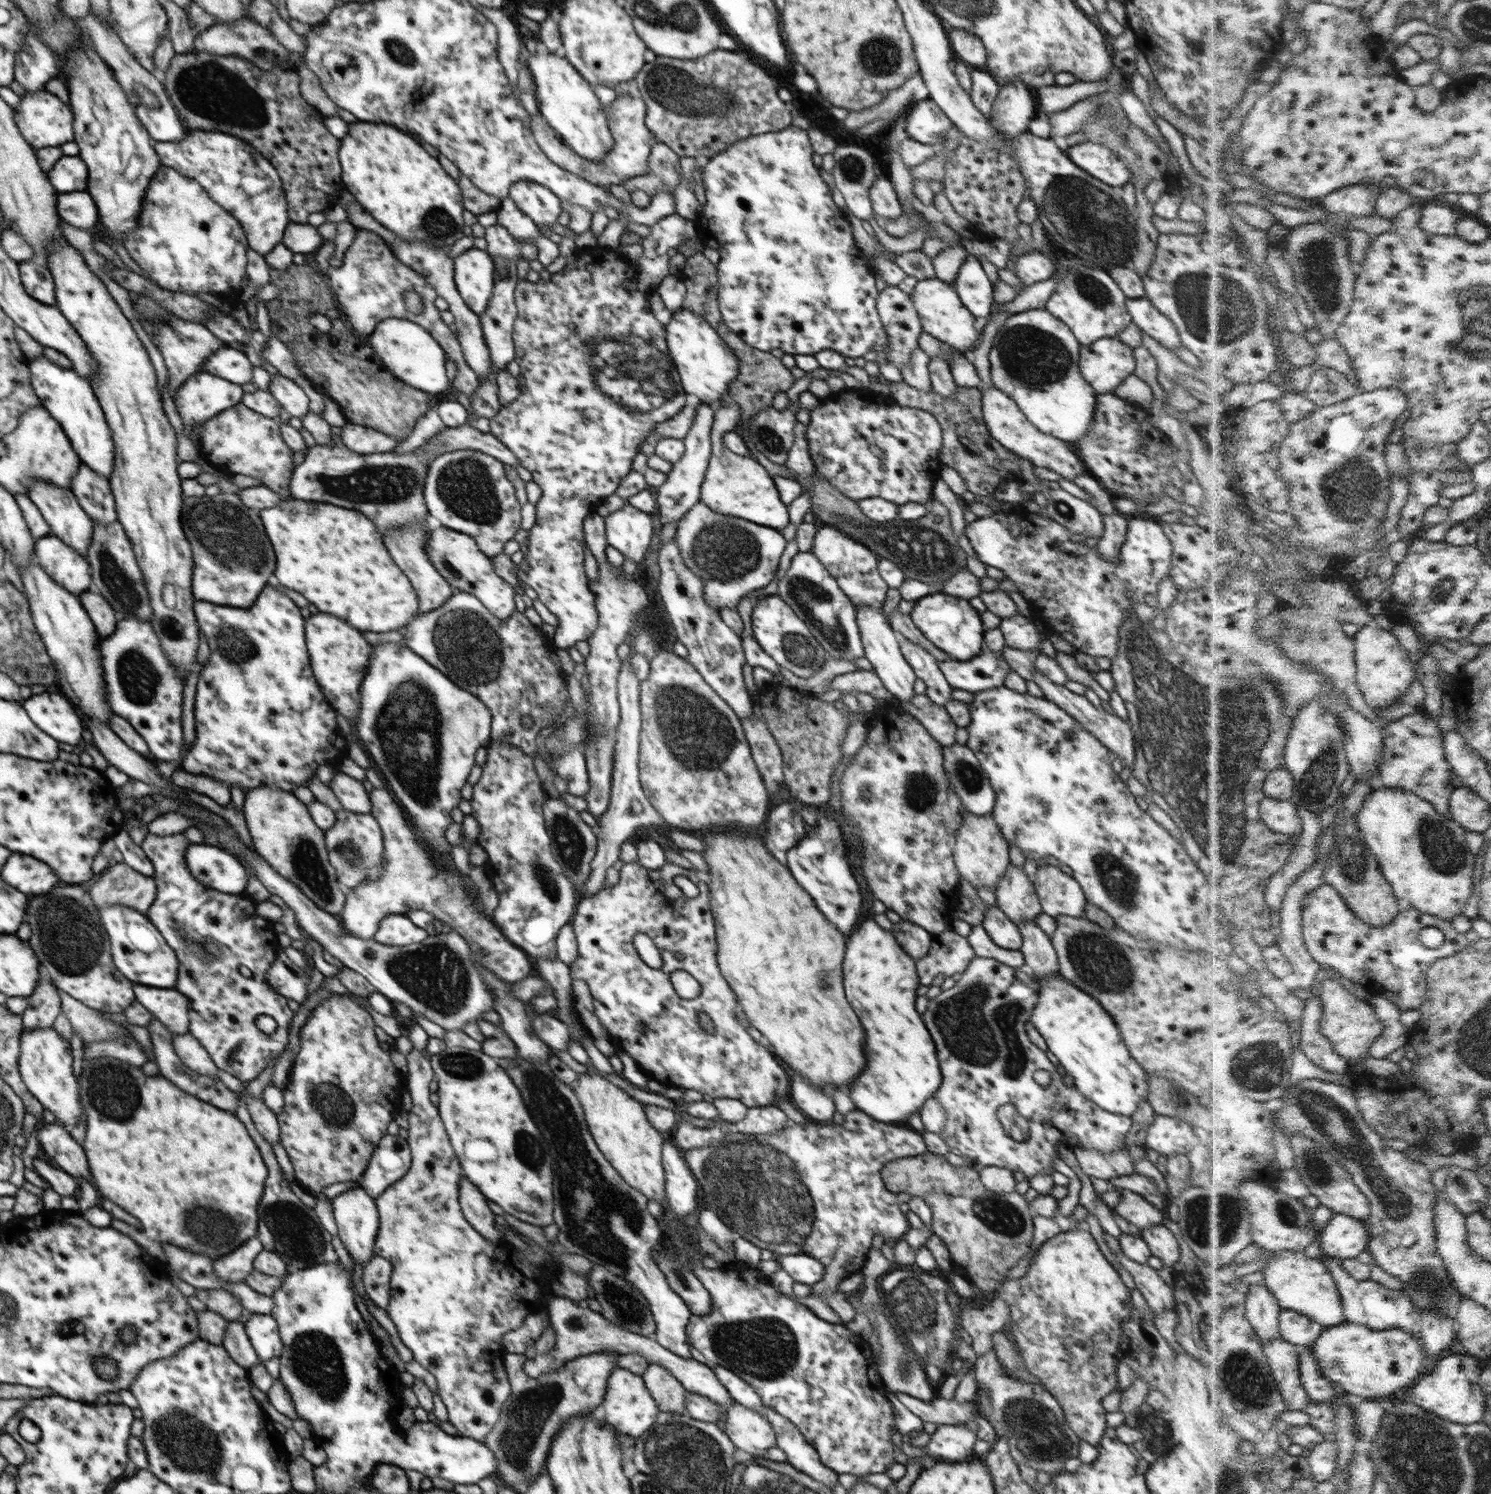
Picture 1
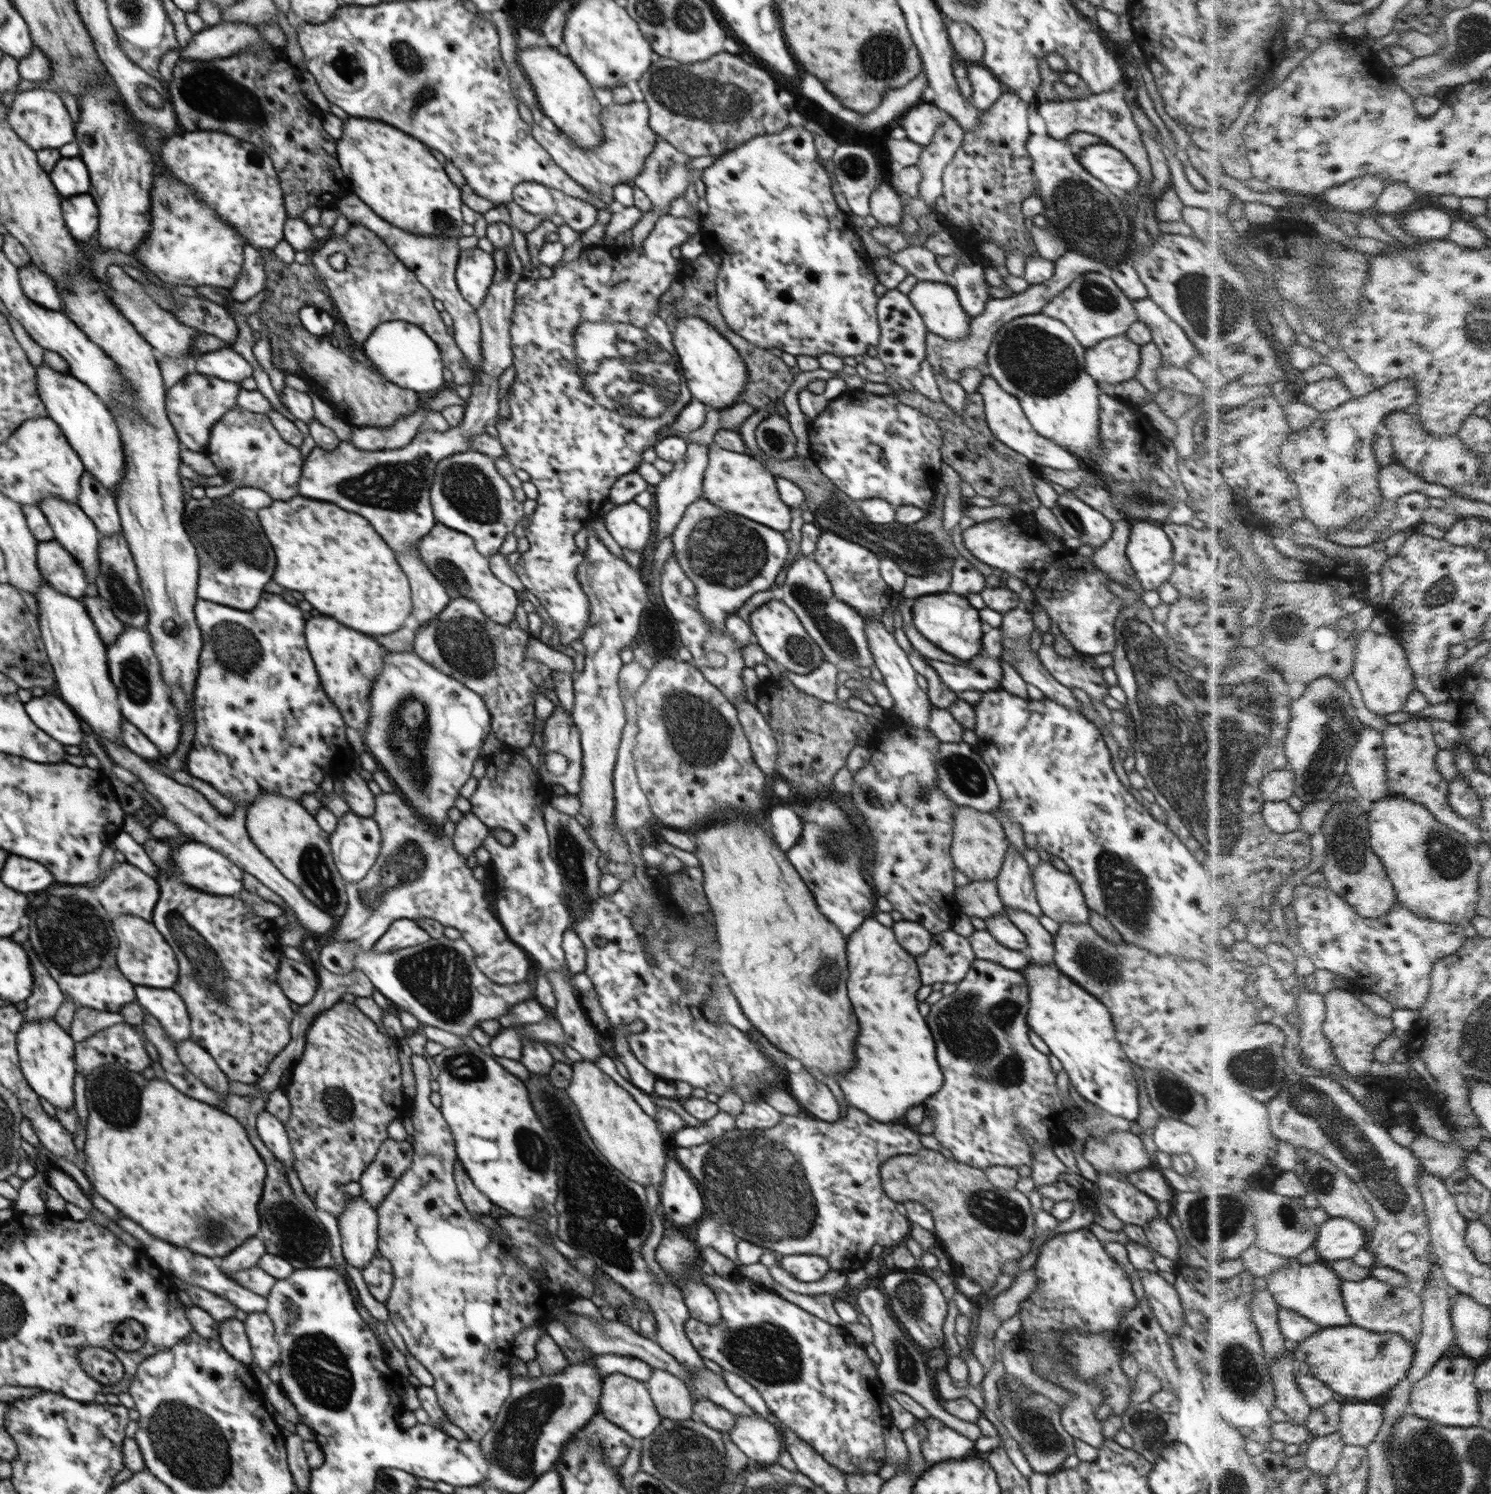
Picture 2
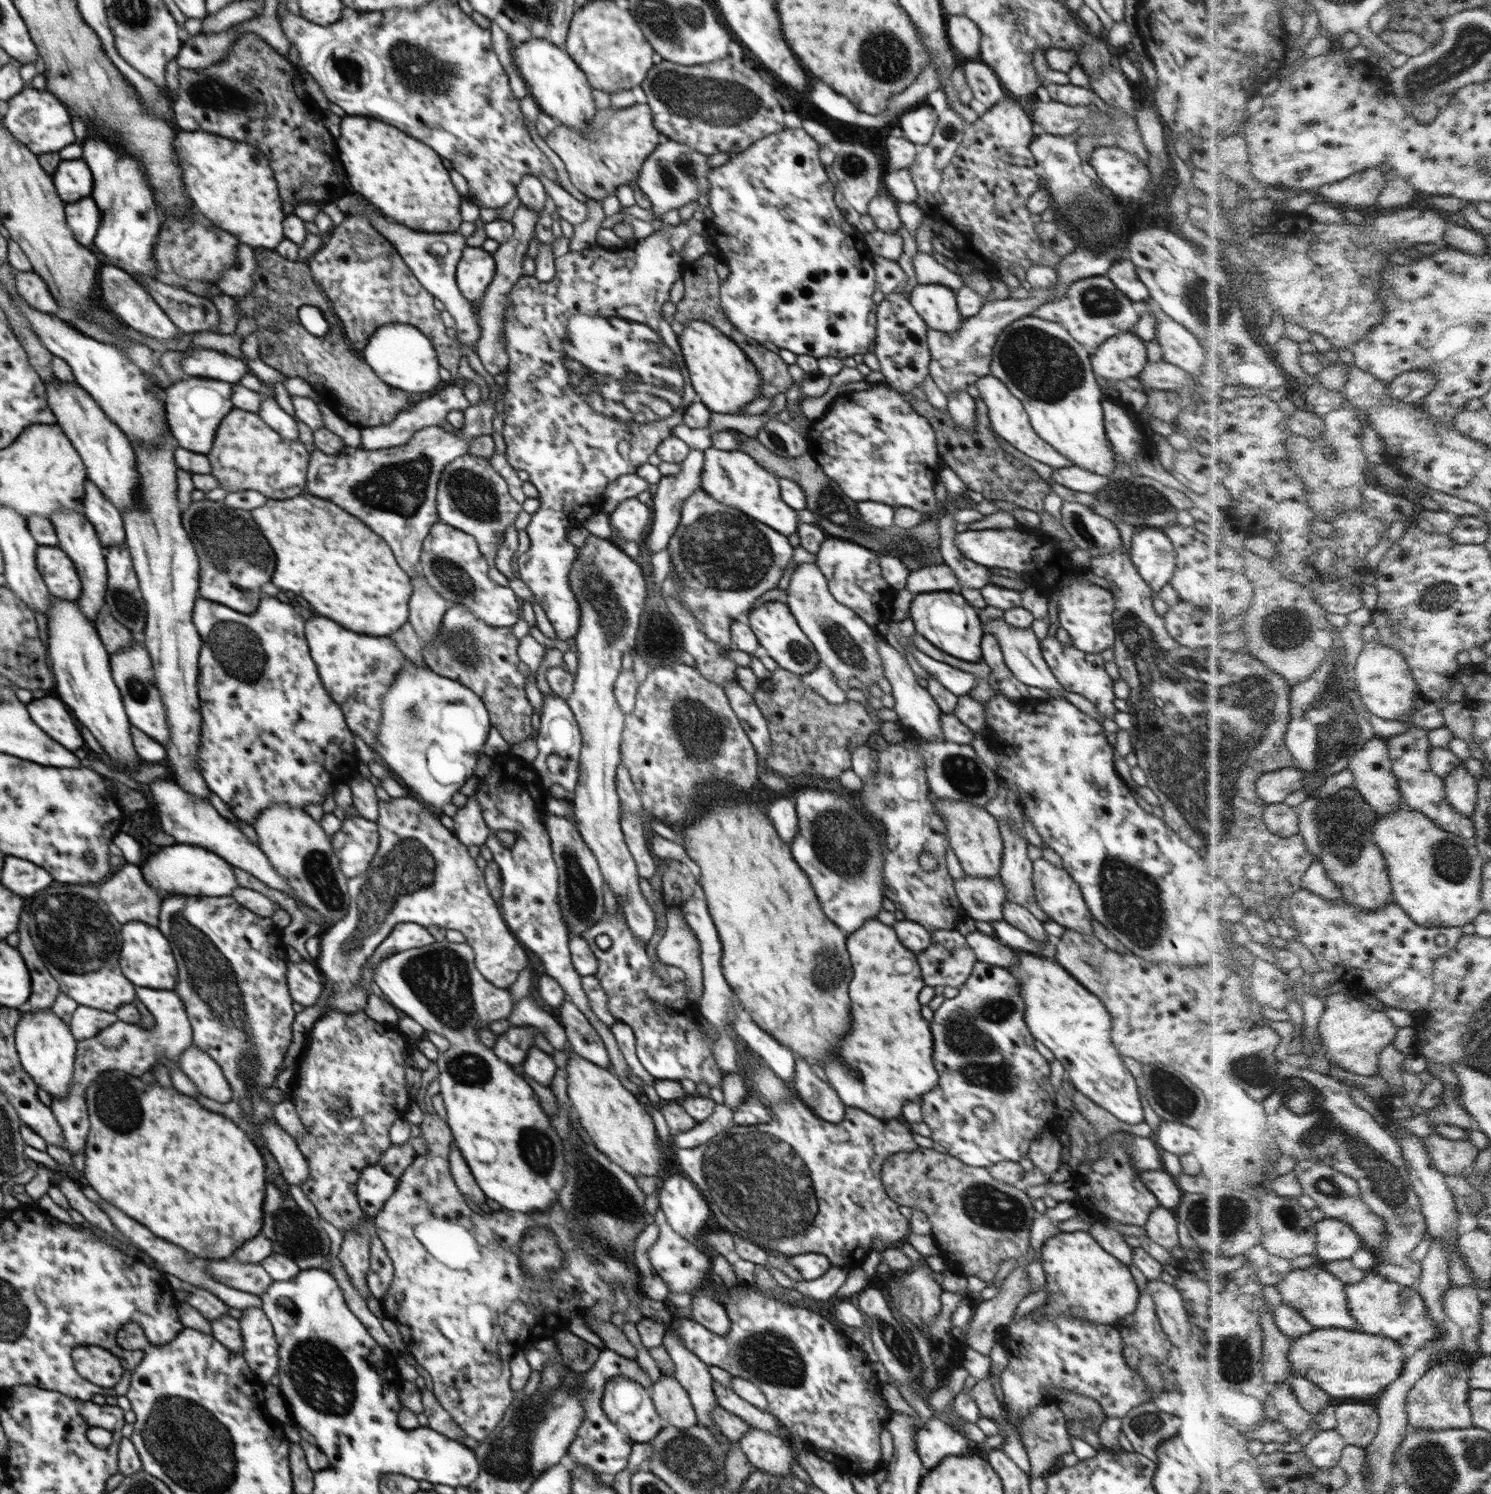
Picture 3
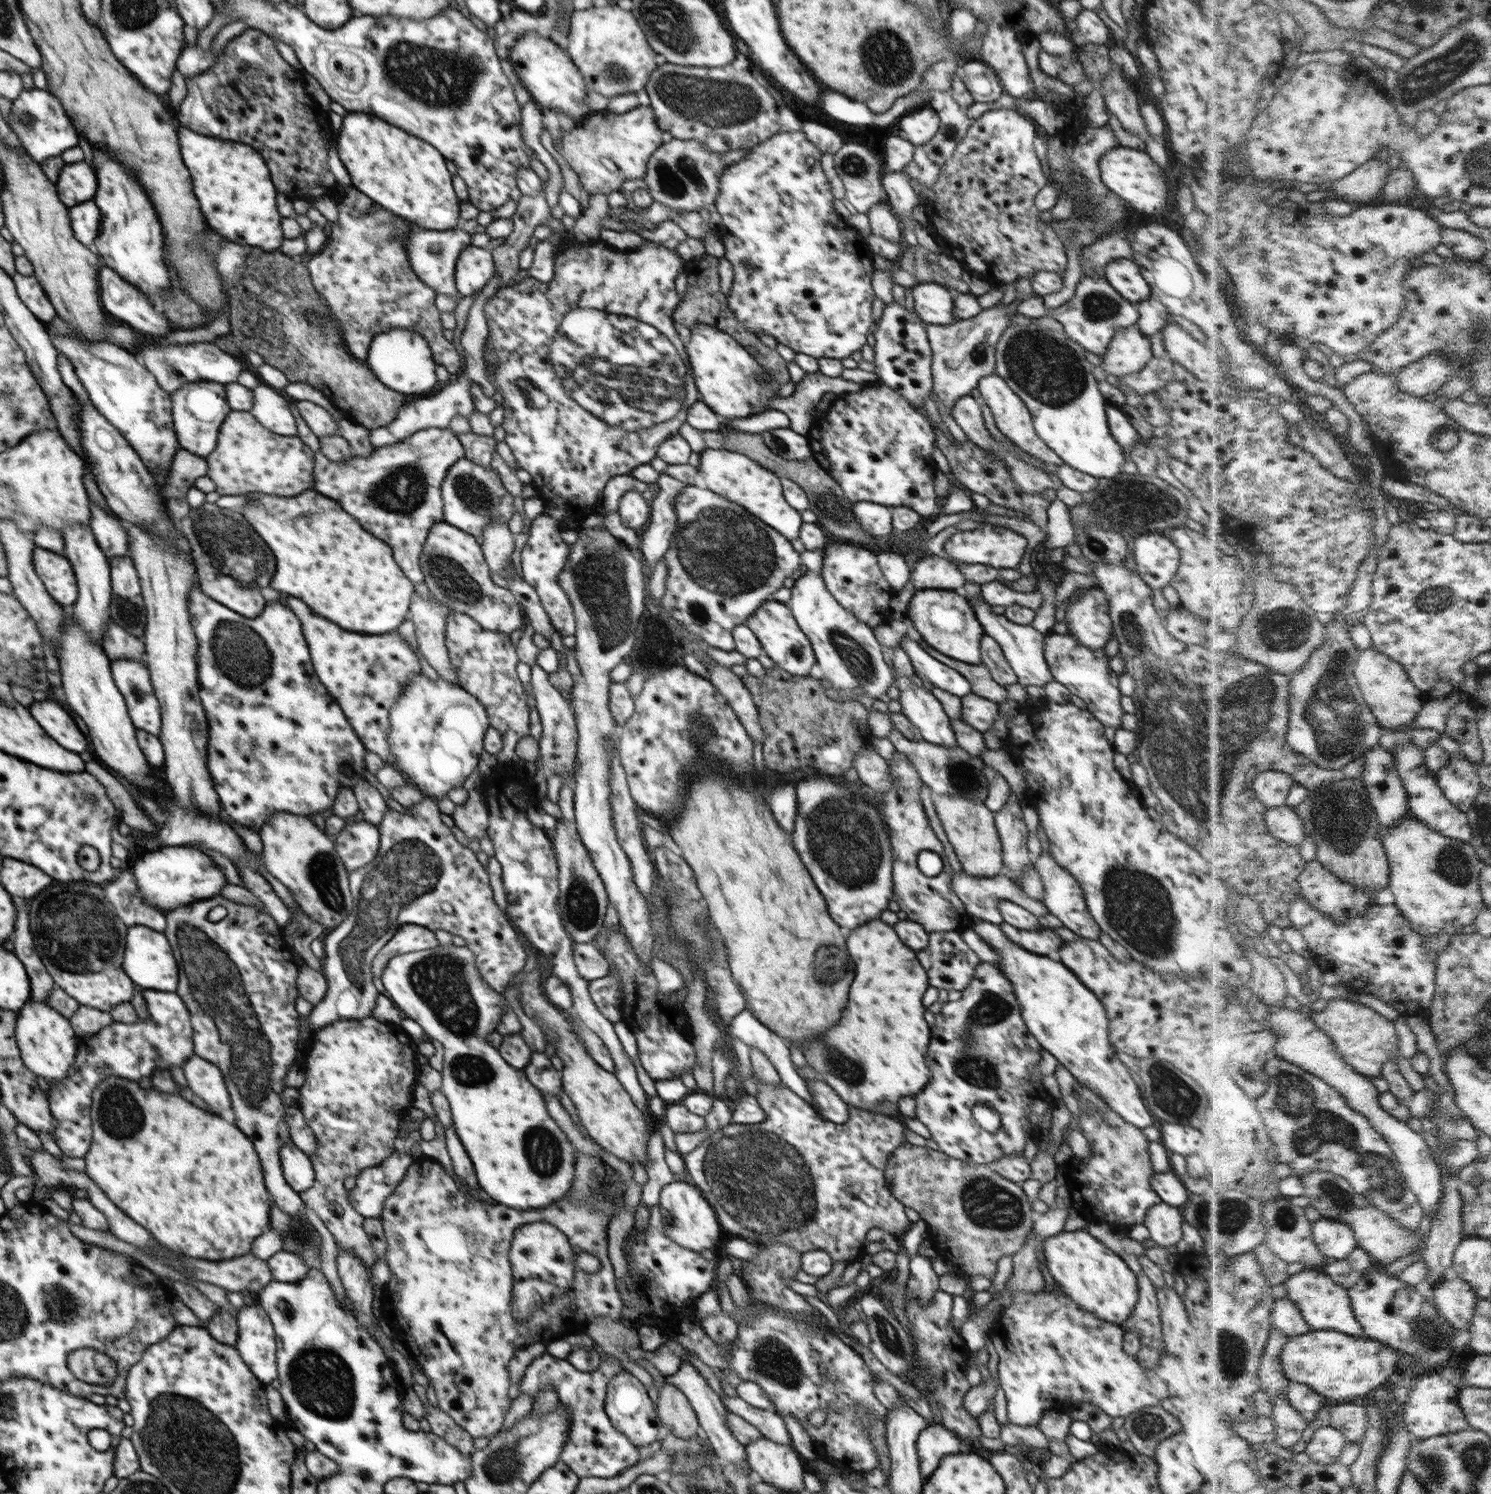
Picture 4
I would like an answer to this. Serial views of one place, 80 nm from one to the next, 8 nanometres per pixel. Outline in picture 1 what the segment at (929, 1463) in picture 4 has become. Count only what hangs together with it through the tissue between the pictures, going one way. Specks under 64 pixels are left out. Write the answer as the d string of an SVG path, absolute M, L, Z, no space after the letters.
M976 1418L968 1420L964 1425L938 1425L936 1432L930 1435L930 1442L924 1446L918 1456L936 1456L938 1460L966 1461L973 1453L977 1441L978 1428Z

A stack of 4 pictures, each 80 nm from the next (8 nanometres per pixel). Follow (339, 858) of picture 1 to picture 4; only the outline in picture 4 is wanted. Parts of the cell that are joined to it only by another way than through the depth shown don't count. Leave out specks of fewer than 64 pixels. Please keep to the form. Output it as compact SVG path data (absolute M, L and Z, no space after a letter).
M366 821L346 825L334 840L338 856L349 873L364 868L376 856L380 844L378 827Z

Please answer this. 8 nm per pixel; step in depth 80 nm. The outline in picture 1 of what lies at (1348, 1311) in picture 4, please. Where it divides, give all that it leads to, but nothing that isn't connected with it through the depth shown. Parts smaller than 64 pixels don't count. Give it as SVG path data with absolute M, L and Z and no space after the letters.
M1304 1250L1274 1252L1264 1274L1267 1285L1278 1297L1284 1309L1292 1309L1311 1316L1326 1328L1348 1321L1338 1281L1323 1258L1312 1259Z

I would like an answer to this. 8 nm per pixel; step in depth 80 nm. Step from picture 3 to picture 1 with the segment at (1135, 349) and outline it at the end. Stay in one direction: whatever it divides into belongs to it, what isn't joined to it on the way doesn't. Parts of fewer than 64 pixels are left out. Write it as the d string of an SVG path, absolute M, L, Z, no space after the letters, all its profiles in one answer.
M1116 337L1100 338L1092 344L1081 345L1079 367L1082 376L1093 386L1096 394L1110 393L1122 381L1133 374L1136 359L1132 355L1133 348Z

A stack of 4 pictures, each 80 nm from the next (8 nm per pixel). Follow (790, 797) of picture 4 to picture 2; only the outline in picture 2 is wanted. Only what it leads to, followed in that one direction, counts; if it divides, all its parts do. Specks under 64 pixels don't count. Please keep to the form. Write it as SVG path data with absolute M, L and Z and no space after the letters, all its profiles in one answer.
M782 804L774 806L768 814L770 832L778 842L777 845L784 850L792 848L792 844L796 844L796 840L800 838L803 822L798 815L799 812Z

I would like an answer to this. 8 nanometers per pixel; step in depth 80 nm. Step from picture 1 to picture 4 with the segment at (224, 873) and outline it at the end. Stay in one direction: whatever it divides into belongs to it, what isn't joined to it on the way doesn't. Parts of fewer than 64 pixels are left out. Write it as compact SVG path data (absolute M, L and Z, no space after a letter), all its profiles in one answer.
M193 845L168 846L149 851L136 861L130 861L130 867L143 901L162 913L221 894L222 886L228 883L213 858Z

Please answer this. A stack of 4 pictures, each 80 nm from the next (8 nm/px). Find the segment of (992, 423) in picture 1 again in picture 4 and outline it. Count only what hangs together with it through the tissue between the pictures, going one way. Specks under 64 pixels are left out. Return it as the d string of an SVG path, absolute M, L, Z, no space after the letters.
M994 372L987 377L982 377L977 388L986 404L990 407L997 428L1013 445L1051 467L1057 468L1065 465L1063 460L1036 435L1032 415L1028 407L1012 388L1006 384L1006 381L1001 376L998 376L998 373Z

